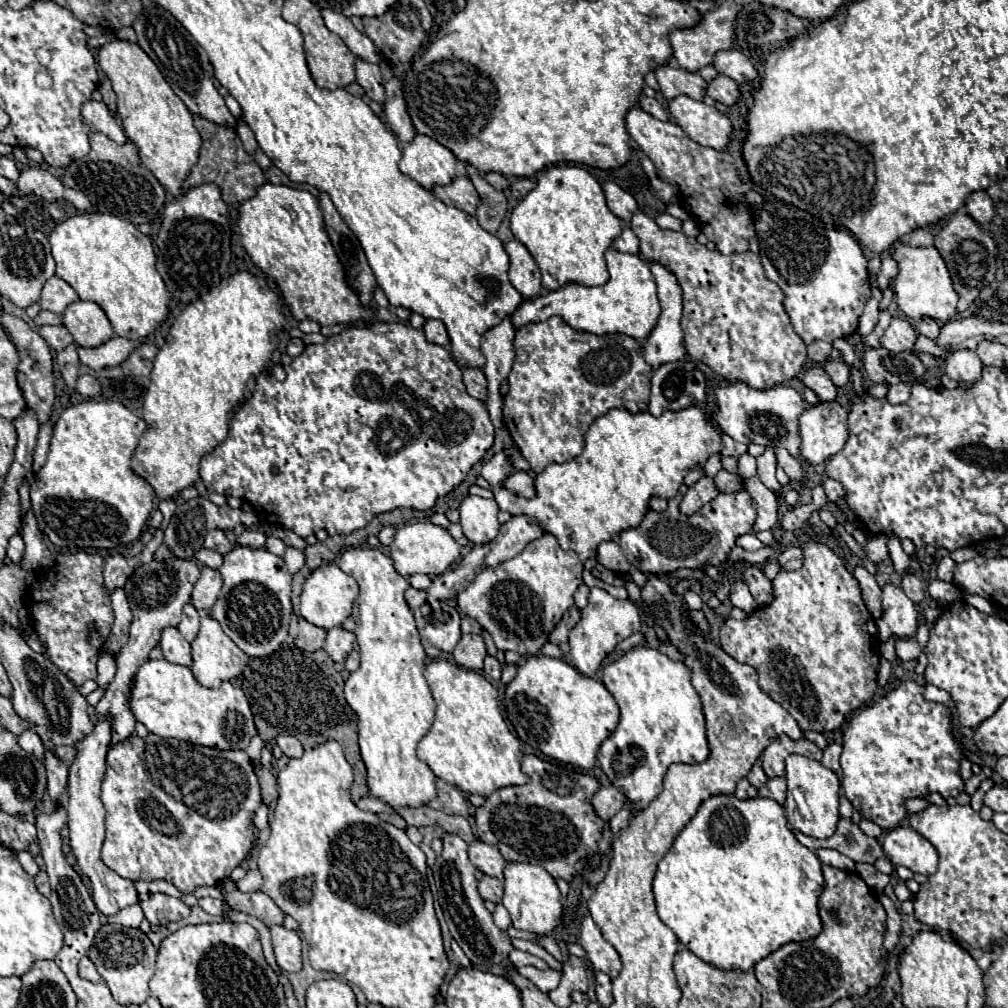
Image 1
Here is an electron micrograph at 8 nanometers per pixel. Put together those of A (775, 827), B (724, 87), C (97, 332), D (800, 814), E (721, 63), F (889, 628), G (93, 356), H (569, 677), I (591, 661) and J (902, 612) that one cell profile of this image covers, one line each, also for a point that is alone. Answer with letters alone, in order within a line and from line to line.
A
B
C
D
E
F J
G
H
I

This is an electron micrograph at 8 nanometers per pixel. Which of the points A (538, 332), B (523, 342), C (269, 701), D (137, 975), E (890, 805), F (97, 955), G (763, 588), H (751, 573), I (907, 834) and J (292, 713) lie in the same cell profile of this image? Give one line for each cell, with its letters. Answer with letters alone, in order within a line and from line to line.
A B
C J
D F
E
G H
I

